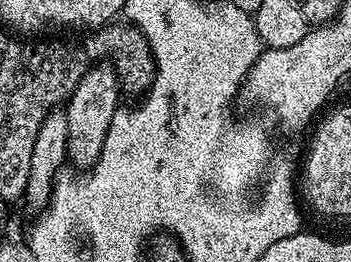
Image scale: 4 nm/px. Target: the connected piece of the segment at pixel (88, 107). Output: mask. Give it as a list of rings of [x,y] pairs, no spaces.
[[[107,62],[93,64],[78,82],[78,86],[66,101],[68,113],[68,160],[76,163],[75,167],[87,170],[95,164],[102,154],[110,122],[121,107],[122,89],[116,78],[116,69]]]

